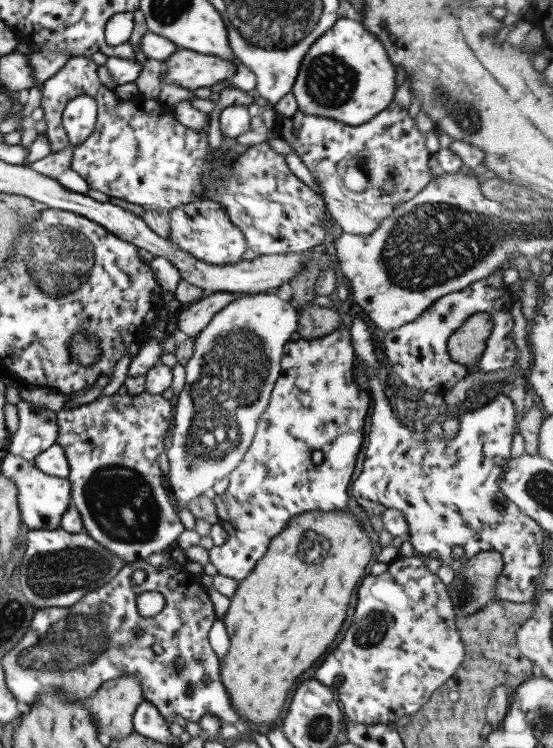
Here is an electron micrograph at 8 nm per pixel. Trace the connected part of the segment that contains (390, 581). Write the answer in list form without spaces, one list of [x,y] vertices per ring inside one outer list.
[[[398,555],[379,575],[367,575],[357,586],[353,618],[342,640],[315,668],[313,679],[337,694],[345,720],[372,726],[388,724],[417,713],[433,691],[443,682],[452,680],[465,656],[465,647],[455,626],[455,611],[440,576],[427,569],[426,559],[420,556]]]

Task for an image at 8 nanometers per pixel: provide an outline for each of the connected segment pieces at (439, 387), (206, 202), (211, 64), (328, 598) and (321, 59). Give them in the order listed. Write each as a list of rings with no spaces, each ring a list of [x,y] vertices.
[[[499,269],[486,278],[473,282],[465,290],[437,298],[419,315],[419,318],[395,330],[385,332],[383,353],[391,365],[390,374],[395,381],[409,388],[442,396],[455,382],[467,376],[471,368],[451,360],[446,350],[446,343],[451,333],[476,312],[489,314],[493,321],[493,328],[475,370],[491,372],[491,370],[504,369],[515,364],[517,351],[513,343],[513,334],[511,334],[514,322],[511,309],[515,300],[511,298],[507,287],[502,282],[501,271]]]
[[[197,199],[184,206],[173,208],[167,213],[169,235],[166,237],[174,243],[182,252],[189,254],[192,258],[223,266],[225,264],[241,261],[243,253],[248,249],[241,229],[237,229],[229,219],[221,204],[211,199]]]
[[[179,48],[162,60],[162,66],[165,84],[175,84],[189,91],[229,80],[235,73],[235,66],[229,60]]]
[[[315,510],[315,512],[297,514],[297,516],[293,516],[293,518],[288,520],[287,526],[284,526],[279,534],[275,534],[275,536],[269,540],[265,554],[255,562],[253,570],[245,575],[245,578],[238,581],[237,588],[230,598],[229,606],[222,619],[222,623],[226,628],[229,646],[227,647],[227,653],[221,657],[219,678],[221,678],[221,685],[227,694],[230,706],[239,717],[245,719],[245,722],[247,722],[250,727],[258,730],[262,728],[262,726],[268,727],[269,725],[278,724],[282,718],[281,712],[283,712],[283,706],[285,706],[284,699],[287,698],[287,694],[289,694],[291,686],[295,684],[295,680],[297,680],[305,670],[309,670],[311,664],[313,664],[323,652],[327,652],[327,646],[335,640],[335,634],[339,632],[339,628],[341,628],[341,624],[343,624],[343,618],[345,618],[345,610],[347,610],[351,592],[353,592],[357,580],[363,576],[365,564],[371,560],[371,542],[360,524],[361,523],[356,520],[348,510],[335,510],[333,512]]]
[[[352,15],[338,18],[303,55],[291,89],[299,112],[359,126],[392,102],[395,67],[381,42],[355,20]]]

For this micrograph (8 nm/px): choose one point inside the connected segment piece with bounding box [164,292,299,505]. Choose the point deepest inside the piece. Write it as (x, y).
(235, 360)

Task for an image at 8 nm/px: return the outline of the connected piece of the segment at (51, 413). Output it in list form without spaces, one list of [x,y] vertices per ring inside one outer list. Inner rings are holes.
[[[24,400],[18,401],[15,406],[18,428],[11,435],[8,451],[32,461],[33,457],[55,443],[55,438],[57,438],[56,411],[47,407],[33,409]]]

